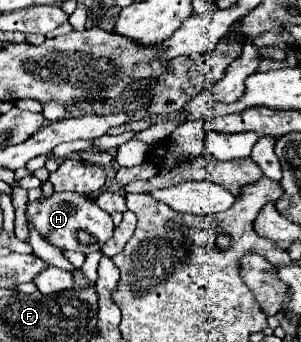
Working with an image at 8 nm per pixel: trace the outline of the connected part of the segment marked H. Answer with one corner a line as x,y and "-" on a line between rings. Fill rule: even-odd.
53,193
49,199
45,199
45,203
33,201
27,207
27,217
37,227
39,235
45,237
49,243
57,245
59,249
73,249
73,251
81,251
81,253
93,253
93,251
99,251
99,247
113,235
111,215
101,211
95,203
89,203
89,199
85,199
79,193
-
79,231
91,235
93,243
81,243
79,241

